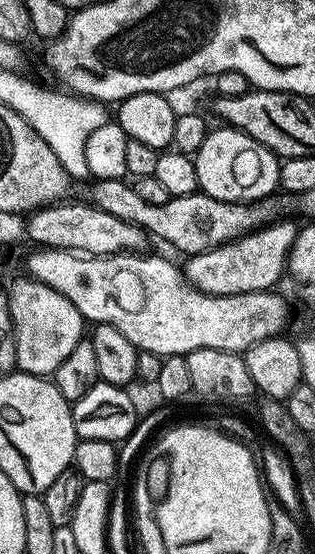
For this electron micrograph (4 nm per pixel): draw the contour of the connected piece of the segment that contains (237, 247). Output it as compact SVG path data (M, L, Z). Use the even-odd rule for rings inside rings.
M281 219L271 225L247 233L225 245L214 247L205 253L194 253L183 262L182 272L189 285L210 295L242 295L263 293L276 287L280 276L285 276L288 256L296 242L298 225L295 220Z

